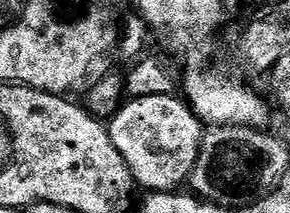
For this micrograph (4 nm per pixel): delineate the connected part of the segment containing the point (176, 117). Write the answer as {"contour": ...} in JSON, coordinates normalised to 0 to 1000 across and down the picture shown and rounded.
{"contour":[[[524,446],[490,465],[445,465],[428,493],[403,507],[397,535],[372,563],[376,638],[410,700],[424,756],[452,793],[462,845],[503,883],[503,901],[576,897],[607,901],[621,859],[634,864],[679,765],[679,723],[693,695],[700,648],[700,582],[666,531],[648,479],[628,474],[597,446]]]}

